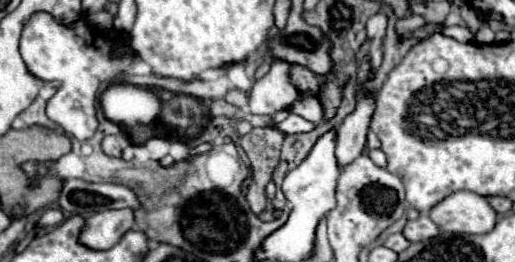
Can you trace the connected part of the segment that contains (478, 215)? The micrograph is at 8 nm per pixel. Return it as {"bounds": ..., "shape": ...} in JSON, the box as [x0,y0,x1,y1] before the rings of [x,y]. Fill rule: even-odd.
{"bounds":[427,190,497,234],"shape":[[[463,190],[445,196],[427,212],[427,216],[443,232],[455,234],[485,234],[497,220],[487,198]]]}

